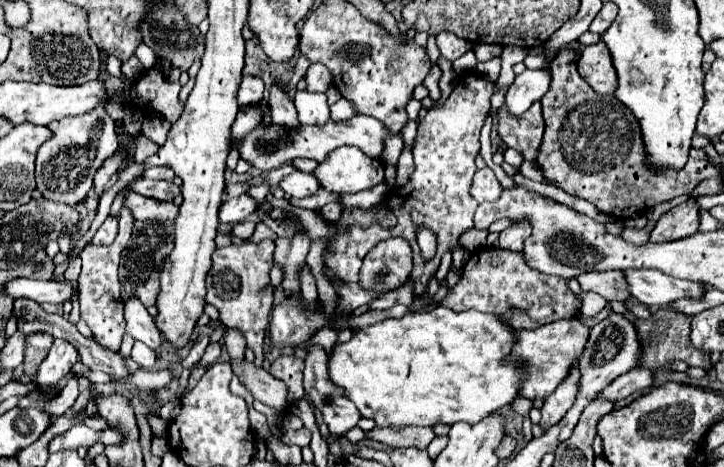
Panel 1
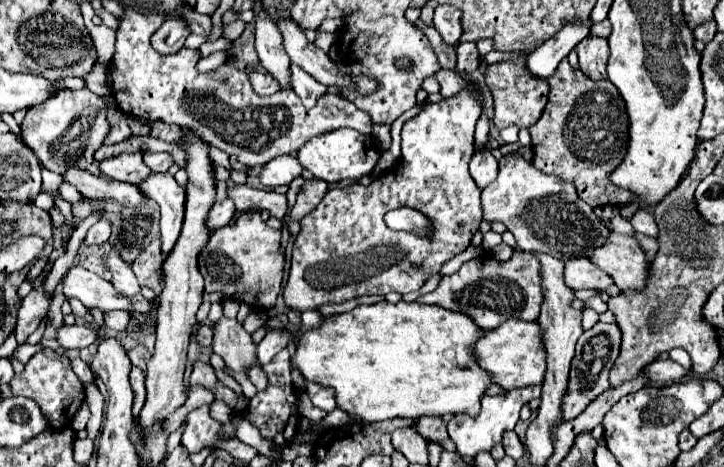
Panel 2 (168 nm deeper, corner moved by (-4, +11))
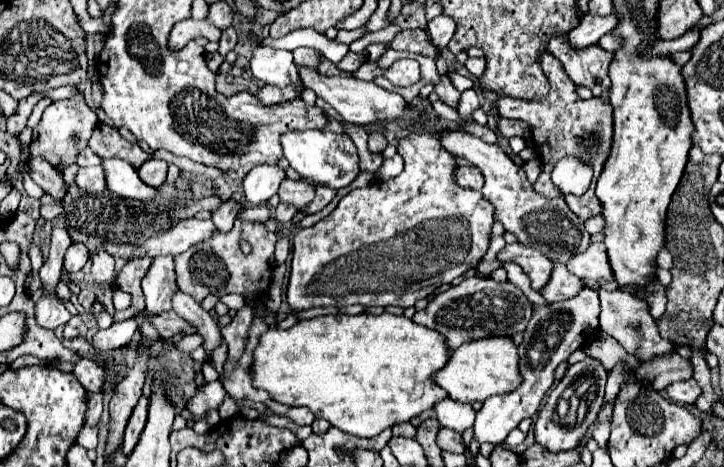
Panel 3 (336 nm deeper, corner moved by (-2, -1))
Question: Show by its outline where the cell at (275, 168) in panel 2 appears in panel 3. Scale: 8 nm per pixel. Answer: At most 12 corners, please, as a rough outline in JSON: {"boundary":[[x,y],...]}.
{"boundary":[[255,166],[243,178],[251,206],[267,202],[285,172],[279,166]]}

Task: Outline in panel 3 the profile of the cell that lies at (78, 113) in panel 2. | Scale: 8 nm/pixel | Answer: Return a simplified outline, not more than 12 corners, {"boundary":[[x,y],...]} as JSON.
{"boundary":[[77,90],[49,104],[31,156],[69,166],[97,124]]}

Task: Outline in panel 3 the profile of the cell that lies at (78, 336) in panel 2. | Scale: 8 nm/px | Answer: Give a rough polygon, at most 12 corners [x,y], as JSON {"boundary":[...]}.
{"boundary":[[135,320],[115,322],[93,338],[95,350],[117,350],[131,342]]}

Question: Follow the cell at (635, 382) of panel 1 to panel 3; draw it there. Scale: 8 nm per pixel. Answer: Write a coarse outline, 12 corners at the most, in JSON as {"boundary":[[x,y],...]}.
{"boundary":[[695,380],[669,384],[667,394],[679,404],[695,404],[701,388]]}

